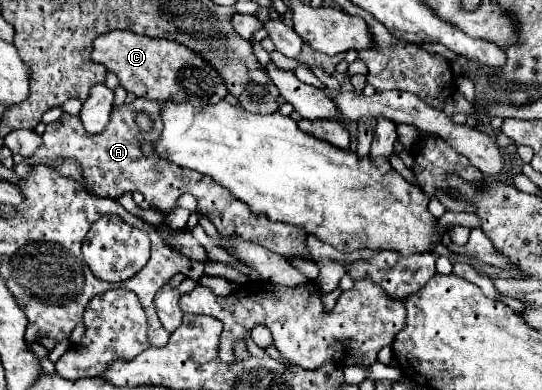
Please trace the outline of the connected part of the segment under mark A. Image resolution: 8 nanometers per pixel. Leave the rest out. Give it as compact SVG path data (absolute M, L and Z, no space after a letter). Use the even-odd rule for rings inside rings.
M135 99L131 105L113 107L109 125L97 135L87 133L83 129L83 123L81 123L79 117L63 113L59 121L49 123L45 127L45 133L41 135L43 137L43 147L39 149L39 153L35 153L29 159L29 163L37 165L37 163L51 163L51 161L55 163L55 161L63 161L63 159L75 159L75 161L81 163L87 189L91 189L93 195L119 199L127 191L141 191L145 201L153 209L163 211L163 213L171 211L175 207L177 199L183 193L191 193L197 199L195 213L207 217L223 237L235 235L235 237L259 243L261 247L265 247L273 253L279 253L283 257L313 261L313 257L311 257L311 253L307 251L307 245L305 245L307 231L303 231L301 227L287 225L287 223L273 223L263 213L253 213L243 201L235 199L225 187L215 183L211 177L201 175L193 169L177 167L171 161L161 159L155 151L149 157L143 155L141 141L145 139L149 143L155 143L161 137L163 121L161 121L161 111L159 109L161 109L161 103L147 101L147 99ZM141 111L149 113L153 117L155 127L153 127L151 133L143 133L135 125L135 115L141 113Z

